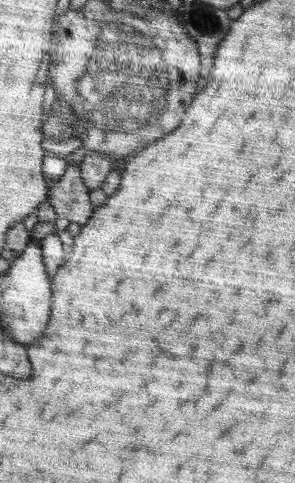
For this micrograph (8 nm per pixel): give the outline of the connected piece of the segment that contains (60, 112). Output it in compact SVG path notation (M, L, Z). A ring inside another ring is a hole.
M55 98L51 111L44 115L43 133L53 141L67 141L74 137L72 121L79 120L76 111L65 101Z

